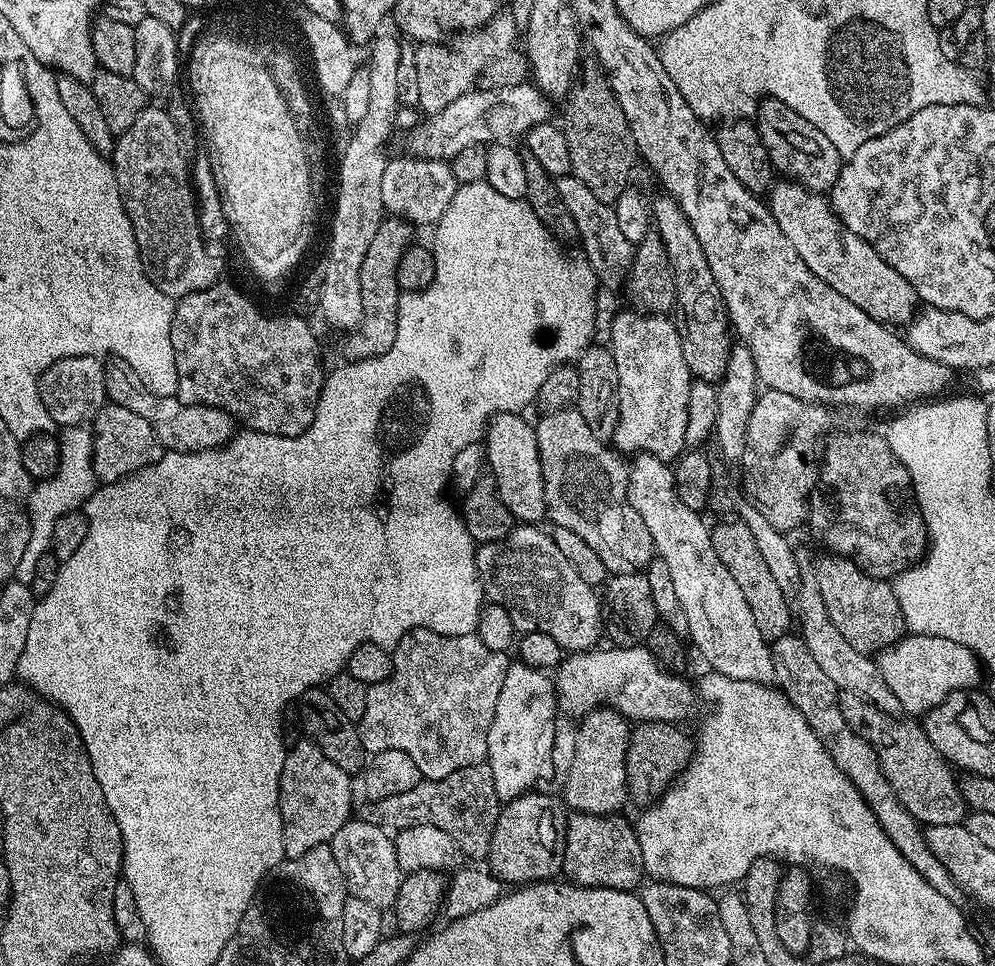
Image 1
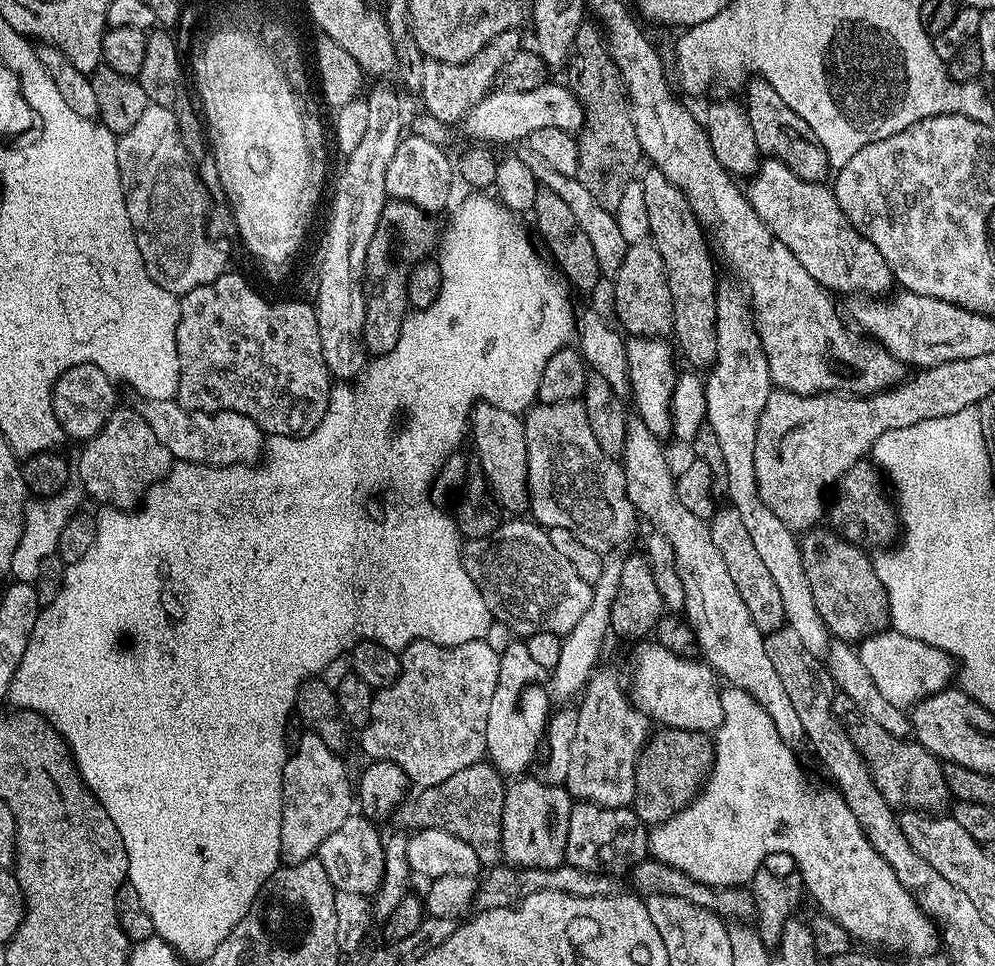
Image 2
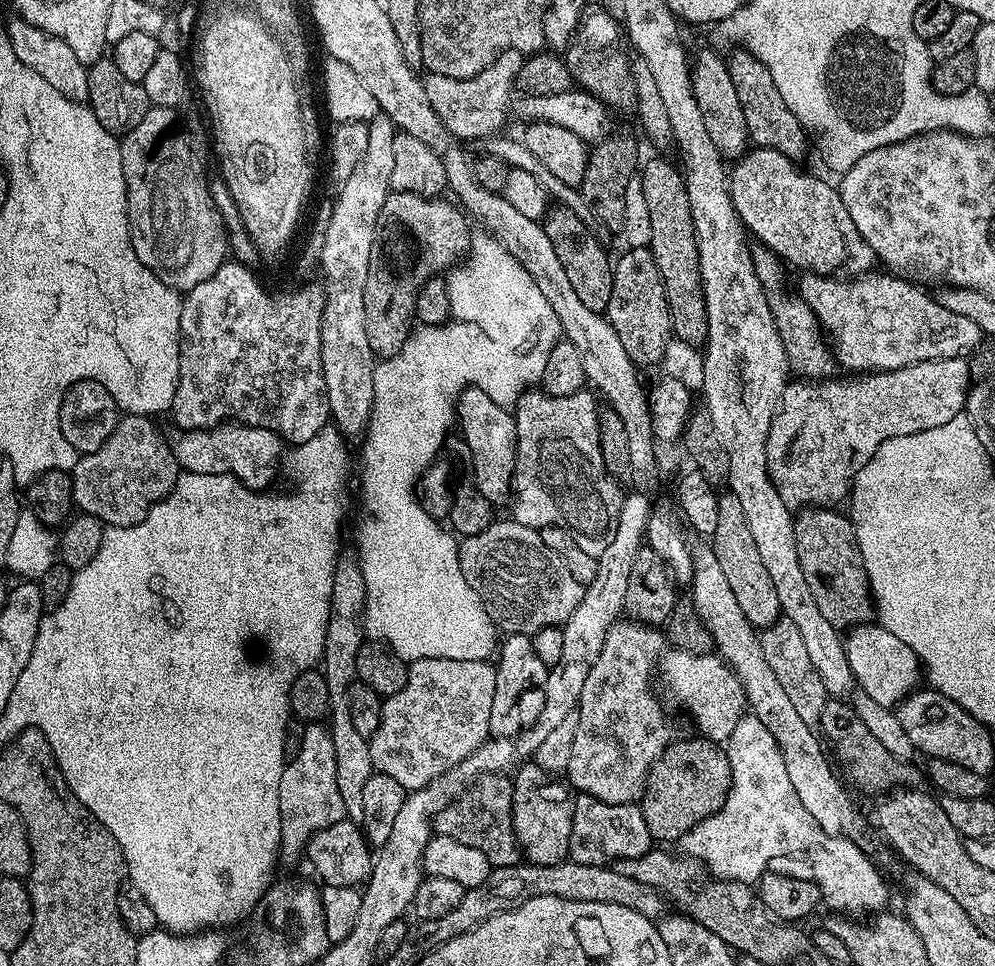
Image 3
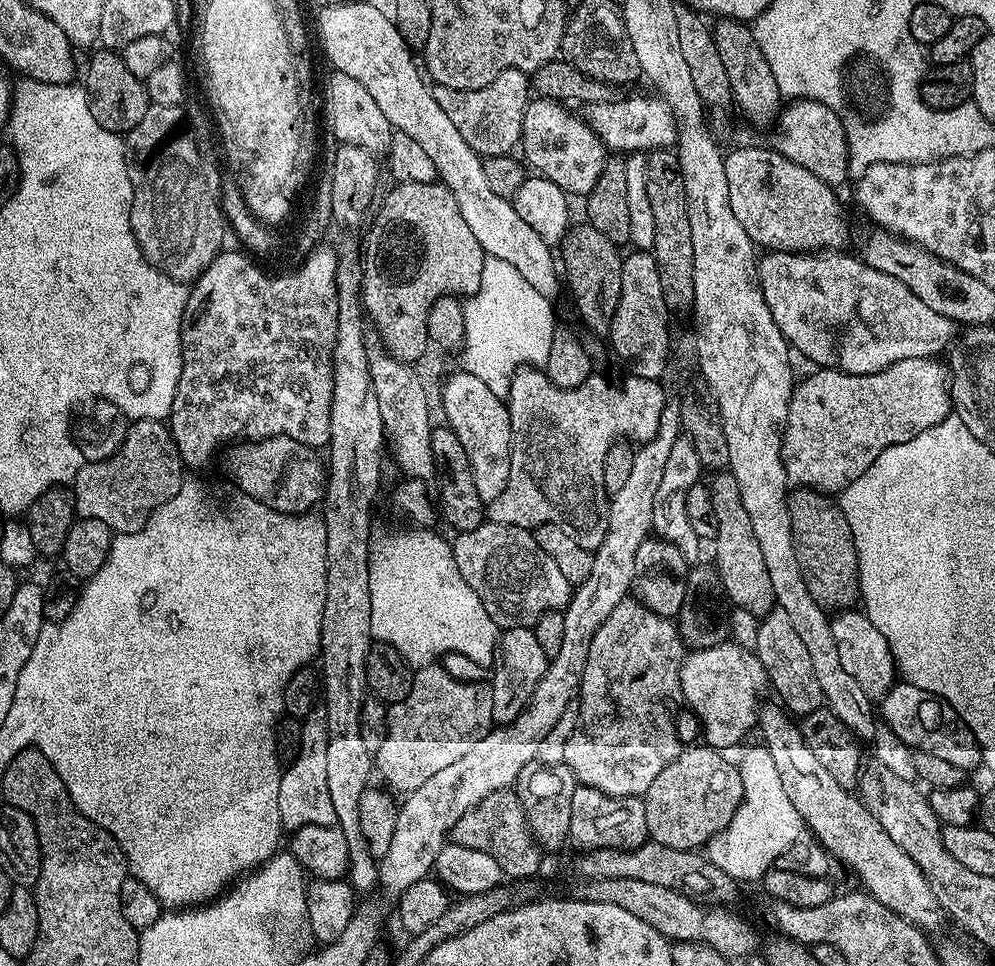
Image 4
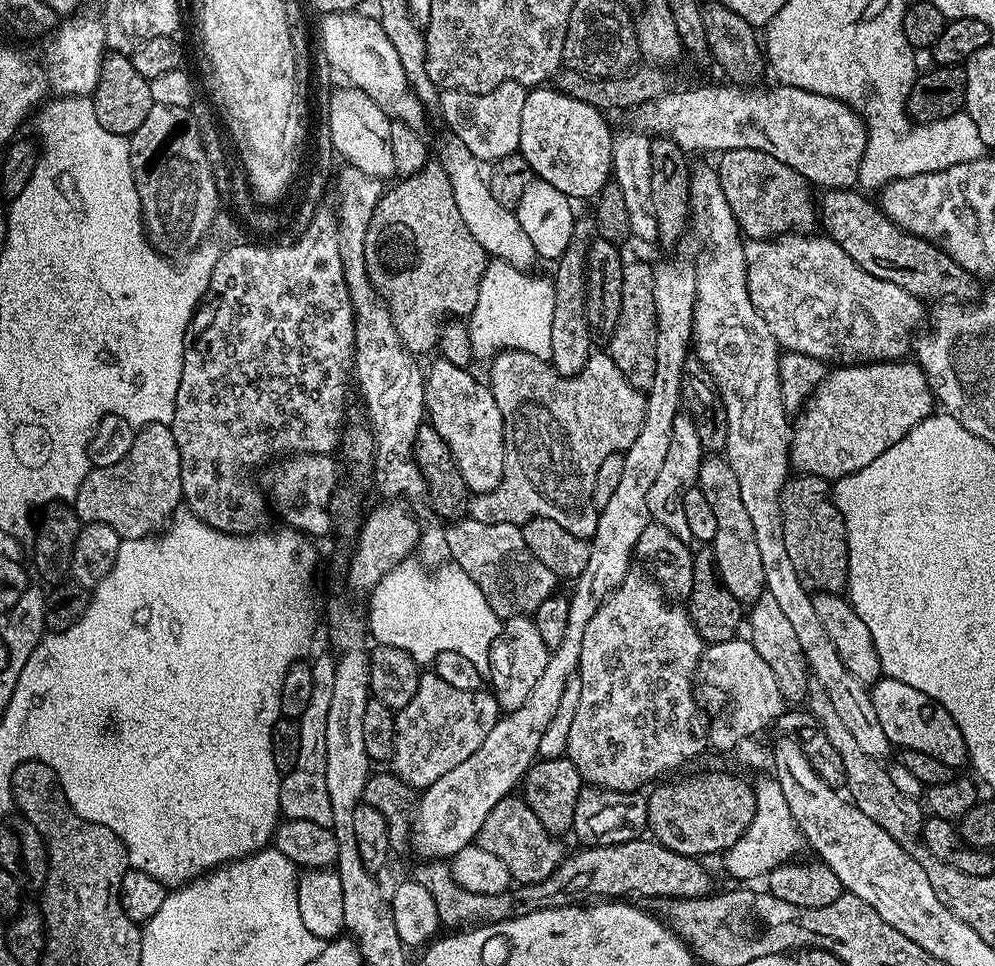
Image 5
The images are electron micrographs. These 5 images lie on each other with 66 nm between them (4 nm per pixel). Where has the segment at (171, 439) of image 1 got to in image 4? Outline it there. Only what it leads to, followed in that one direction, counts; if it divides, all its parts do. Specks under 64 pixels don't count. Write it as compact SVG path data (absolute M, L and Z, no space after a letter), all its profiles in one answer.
M274 436L266 440L248 440L247 442L233 443L223 453L223 456L224 468L228 471L229 478L240 487L237 489L243 495L262 502L265 508L270 508L273 512L286 512L291 516L298 516L311 513L315 509L312 507L315 504L317 507L321 503L326 487L326 464L321 457L320 460L316 457L319 455L307 444L299 444L294 438Z

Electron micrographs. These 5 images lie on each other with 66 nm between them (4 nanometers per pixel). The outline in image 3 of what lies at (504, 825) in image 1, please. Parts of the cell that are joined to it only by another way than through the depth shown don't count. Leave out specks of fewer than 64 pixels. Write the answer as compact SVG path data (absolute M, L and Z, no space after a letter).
M535 762L521 763L511 777L512 825L523 859L530 864L550 866L569 859L574 796L567 783L556 780Z

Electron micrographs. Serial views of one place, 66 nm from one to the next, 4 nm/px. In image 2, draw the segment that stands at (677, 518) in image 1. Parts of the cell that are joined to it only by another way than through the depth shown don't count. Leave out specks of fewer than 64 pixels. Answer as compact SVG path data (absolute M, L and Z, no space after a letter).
M629 415L622 457L626 494L637 513L641 517L648 516L649 522L653 524L651 527L661 532L670 546L674 546L682 590L686 590L682 612L696 635L699 655L713 672L723 679L725 676L731 687L741 688L764 707L774 726L778 726L778 734L787 744L799 745L798 742L804 740L802 721L794 711L782 681L778 679L778 670L774 670L770 654L766 654L765 633L754 626L754 618L750 618L746 602L742 602L742 594L738 594L738 586L734 586L730 573L726 571L726 562L722 554L718 554L714 538L710 538L707 523L698 518L698 514L690 514L690 510L682 506L676 489L674 468L672 472L660 444L663 444L661 437L653 434L639 416Z

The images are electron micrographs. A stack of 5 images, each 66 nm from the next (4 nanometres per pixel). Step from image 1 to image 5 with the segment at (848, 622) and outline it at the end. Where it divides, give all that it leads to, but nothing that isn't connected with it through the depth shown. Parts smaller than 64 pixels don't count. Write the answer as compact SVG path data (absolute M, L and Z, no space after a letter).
M793 475L780 491L780 513L782 514L782 538L786 538L786 551L790 553L790 563L794 565L794 570L805 588L813 593L843 593L848 582L848 543L842 514L832 503L829 481L822 479L821 476Z

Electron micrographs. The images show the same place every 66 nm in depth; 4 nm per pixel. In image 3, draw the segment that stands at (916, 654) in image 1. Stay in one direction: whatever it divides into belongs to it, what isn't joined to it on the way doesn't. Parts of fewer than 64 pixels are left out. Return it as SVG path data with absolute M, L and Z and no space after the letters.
M879 623L858 624L847 633L844 640L846 658L850 662L855 687L862 690L878 706L895 709L905 696L917 691L916 679L921 679L922 665L914 650L890 630L880 627Z

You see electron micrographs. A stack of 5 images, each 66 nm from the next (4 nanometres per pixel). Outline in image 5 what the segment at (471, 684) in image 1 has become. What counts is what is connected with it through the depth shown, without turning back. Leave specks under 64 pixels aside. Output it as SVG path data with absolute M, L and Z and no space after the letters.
M425 671L418 682L418 690L414 690L414 698L410 698L410 702L396 712L391 771L414 790L428 788L438 782L442 774L466 762L466 758L470 758L470 754L486 742L486 734L494 730L501 715L500 703L491 691L471 692Z

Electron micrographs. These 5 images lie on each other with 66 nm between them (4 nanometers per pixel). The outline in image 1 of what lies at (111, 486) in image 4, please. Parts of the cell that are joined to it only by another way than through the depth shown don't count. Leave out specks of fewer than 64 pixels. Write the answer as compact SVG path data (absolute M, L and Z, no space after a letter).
M106 402L92 421L92 468L99 481L112 483L161 459L164 447L146 418Z

